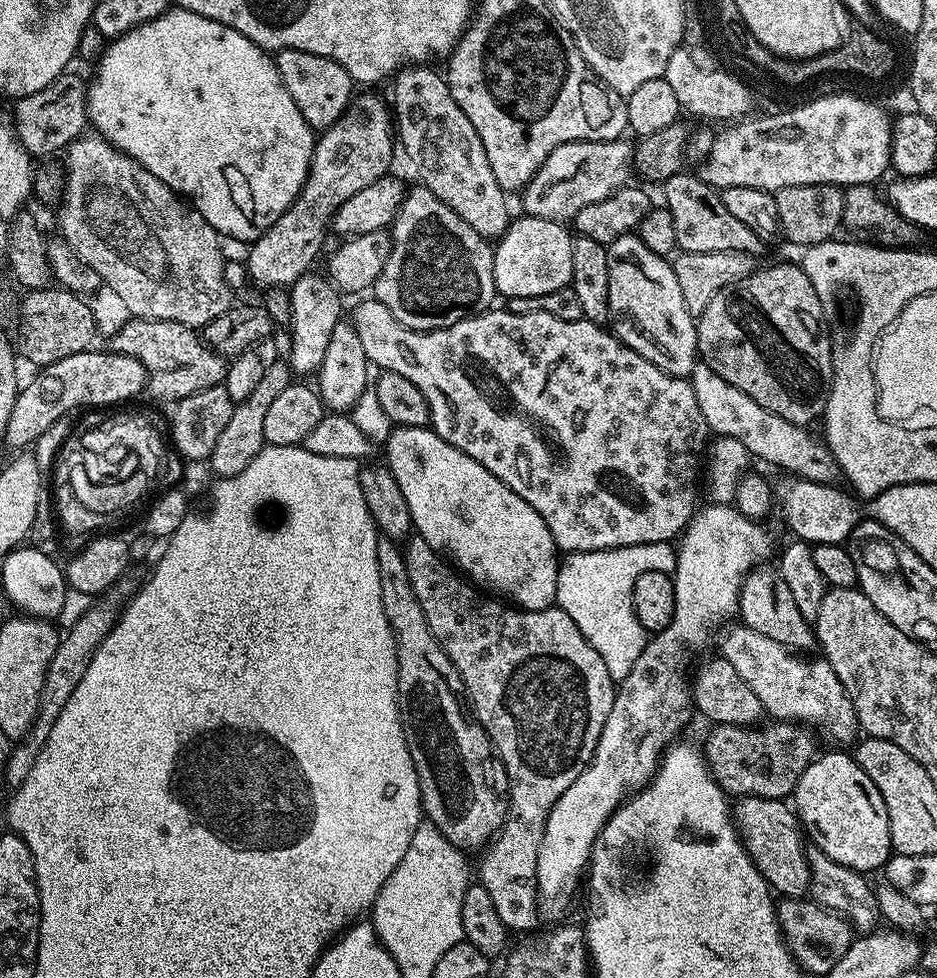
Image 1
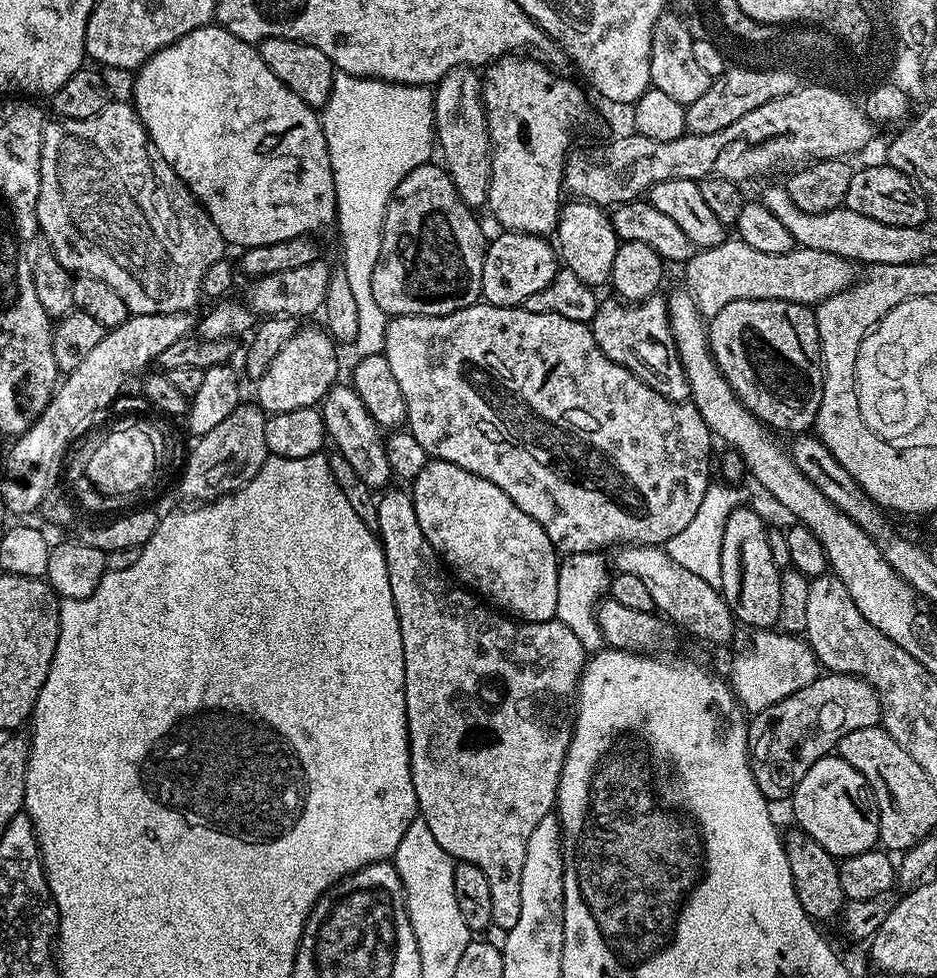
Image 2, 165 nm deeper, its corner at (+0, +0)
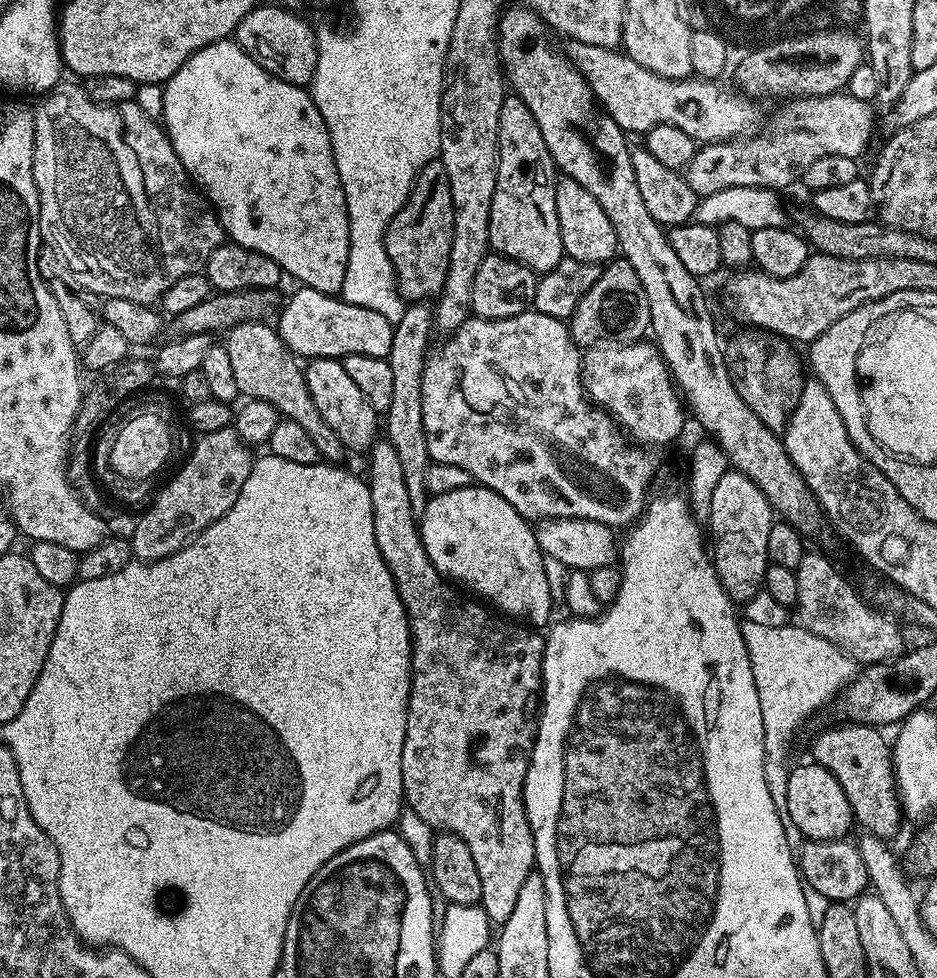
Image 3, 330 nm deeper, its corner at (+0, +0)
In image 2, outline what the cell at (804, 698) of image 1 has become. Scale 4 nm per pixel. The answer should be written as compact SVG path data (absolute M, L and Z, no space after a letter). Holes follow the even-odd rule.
M625 544L615 549L616 557L610 560L616 572L634 574L650 589L656 603L656 612L663 614L673 625L686 628L702 640L712 644L728 644L738 629L737 621L728 609L720 590L674 562L664 546L655 544Z

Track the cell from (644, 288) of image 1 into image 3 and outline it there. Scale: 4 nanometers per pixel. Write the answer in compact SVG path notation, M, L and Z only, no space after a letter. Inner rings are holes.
M648 340L624 345L591 345L581 357L581 380L588 398L602 407L605 402L636 402L638 390L646 390L644 402L674 402L678 393L660 349Z

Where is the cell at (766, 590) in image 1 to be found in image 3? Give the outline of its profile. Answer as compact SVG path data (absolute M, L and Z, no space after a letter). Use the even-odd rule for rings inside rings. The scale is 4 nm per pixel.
M729 470L718 481L710 503L706 521L712 527L710 555L716 566L716 573L734 602L747 602L761 595L764 575L769 566L768 543L774 523L774 513L766 494L746 478L746 474Z

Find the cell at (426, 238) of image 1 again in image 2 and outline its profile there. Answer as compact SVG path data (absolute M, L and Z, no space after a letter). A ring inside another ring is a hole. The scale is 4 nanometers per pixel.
M429 162L418 166L414 170L410 170L410 174L406 174L406 178L402 178L402 182L398 182L398 190L394 190L386 210L384 237L382 238L382 250L378 254L378 266L374 266L374 302L378 302L378 306L382 306L386 315L390 318L394 316L445 316L454 310L462 310L471 304L481 303L482 266L484 265L486 239L484 240L484 232L480 229L476 216L477 213L462 202L456 184L452 181L452 176L447 168L439 163Z

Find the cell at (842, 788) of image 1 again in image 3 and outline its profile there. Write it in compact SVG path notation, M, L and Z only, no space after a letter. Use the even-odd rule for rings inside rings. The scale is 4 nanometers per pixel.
M815 762L800 764L788 773L786 786L786 806L790 818L794 818L794 826L808 840L843 840L847 832L854 828L852 807L842 790L838 786L838 778L830 774L822 765Z

